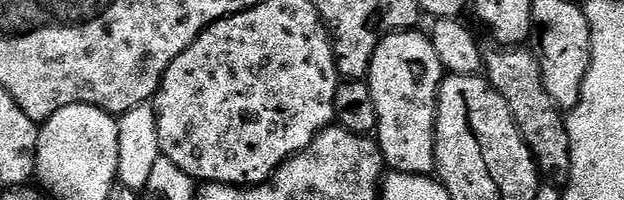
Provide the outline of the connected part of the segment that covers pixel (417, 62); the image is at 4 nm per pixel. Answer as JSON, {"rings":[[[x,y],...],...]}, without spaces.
{"rings":[[[388,31],[373,54],[365,82],[371,88],[373,106],[377,106],[377,143],[384,165],[393,172],[431,176],[435,172],[435,102],[445,70],[430,35],[421,33]]]}

